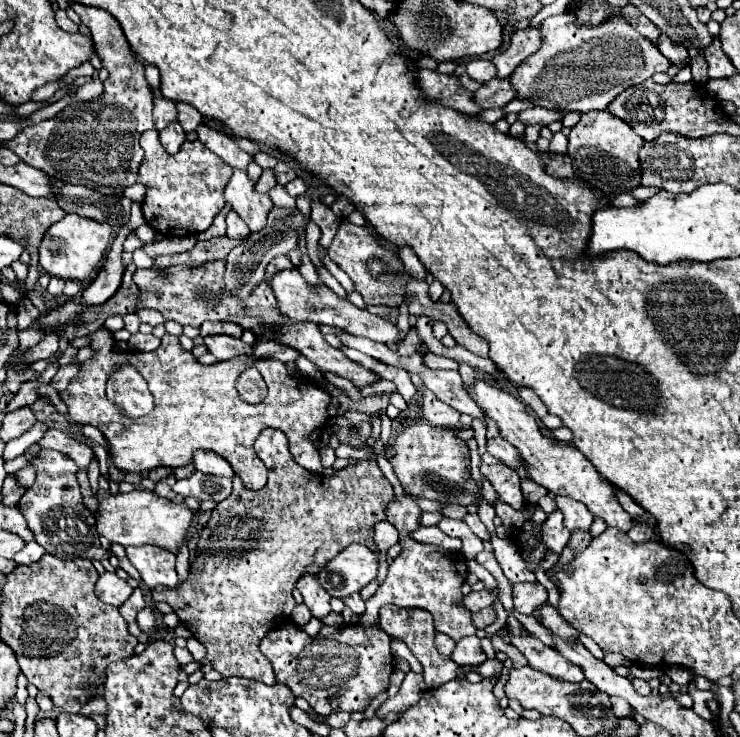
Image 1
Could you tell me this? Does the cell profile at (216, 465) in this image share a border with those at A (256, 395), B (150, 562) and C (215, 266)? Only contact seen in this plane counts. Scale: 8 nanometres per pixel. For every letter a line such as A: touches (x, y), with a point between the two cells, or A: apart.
A: apart
B: apart
C: apart

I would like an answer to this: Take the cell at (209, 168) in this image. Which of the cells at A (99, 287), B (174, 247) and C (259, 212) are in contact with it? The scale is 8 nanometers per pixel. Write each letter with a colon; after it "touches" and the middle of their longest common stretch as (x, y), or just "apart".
A: touches (142, 213)
B: touches (179, 236)
C: touches (227, 185)

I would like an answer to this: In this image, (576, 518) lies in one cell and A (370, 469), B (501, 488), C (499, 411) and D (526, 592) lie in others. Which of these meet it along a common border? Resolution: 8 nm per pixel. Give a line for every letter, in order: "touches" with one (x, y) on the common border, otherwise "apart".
A: apart
B: apart
C: touches (579, 502)
D: apart

